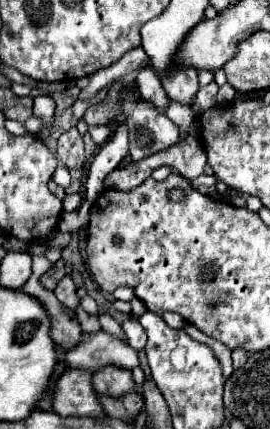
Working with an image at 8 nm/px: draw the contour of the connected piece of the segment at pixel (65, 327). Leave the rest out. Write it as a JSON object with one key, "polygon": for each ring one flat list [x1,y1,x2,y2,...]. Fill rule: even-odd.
{"polygon":[[32,274,32,278,22,286,22,290,26,294,32,294,32,298,36,298,44,310,48,312,48,318,50,318,50,338,62,346,64,350,70,350,76,342,80,342,80,334,82,334,82,328,76,320,76,314,64,306,60,306,60,302,56,300,54,292,52,290,46,290,42,288,42,284,38,282,40,276]]}

